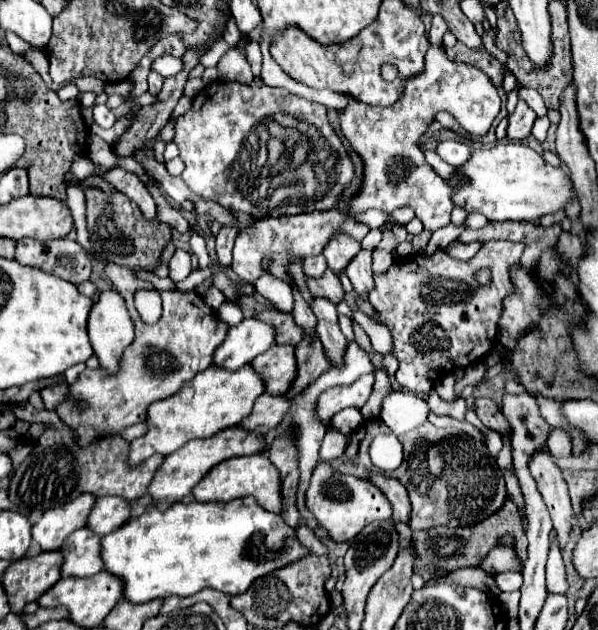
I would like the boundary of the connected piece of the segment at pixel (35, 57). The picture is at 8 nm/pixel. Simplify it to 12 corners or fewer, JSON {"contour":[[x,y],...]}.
{"contour":[[43,50],[25,54],[47,86],[57,88],[49,76],[49,62]]}

